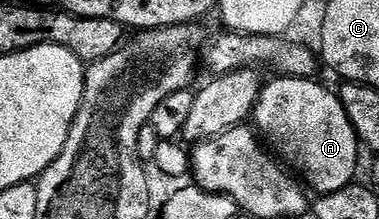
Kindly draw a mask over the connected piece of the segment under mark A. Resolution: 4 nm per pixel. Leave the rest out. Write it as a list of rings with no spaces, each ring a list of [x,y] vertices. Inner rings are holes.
[[[276,77],[275,81],[268,81],[259,94],[255,104],[253,124],[264,141],[288,164],[293,164],[301,173],[305,174],[304,181],[316,191],[318,195],[335,193],[345,189],[358,177],[359,152],[361,145],[353,124],[345,112],[344,104],[339,100],[336,91],[332,92],[319,84],[316,79],[301,79],[289,77]]]

